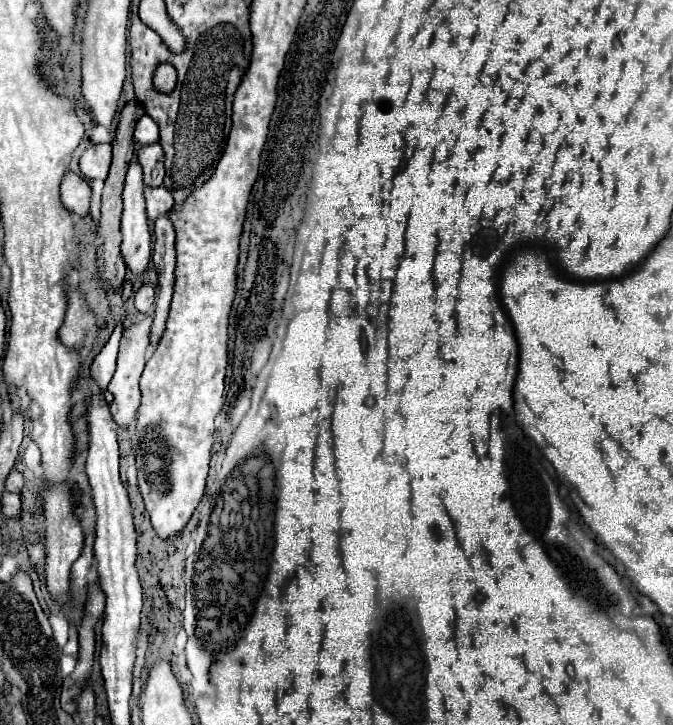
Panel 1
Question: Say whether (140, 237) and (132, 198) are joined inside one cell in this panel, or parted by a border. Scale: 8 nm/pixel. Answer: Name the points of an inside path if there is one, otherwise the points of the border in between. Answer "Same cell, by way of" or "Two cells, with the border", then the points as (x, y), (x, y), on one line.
Same cell, by way of (138, 216)

